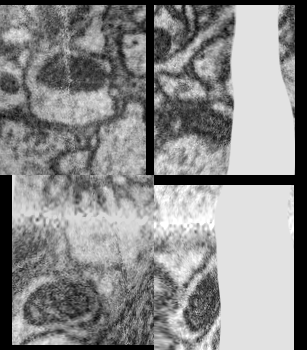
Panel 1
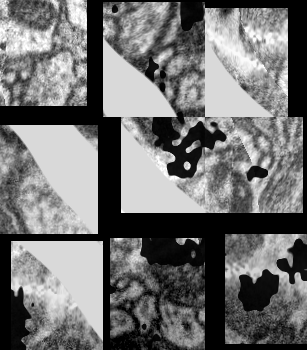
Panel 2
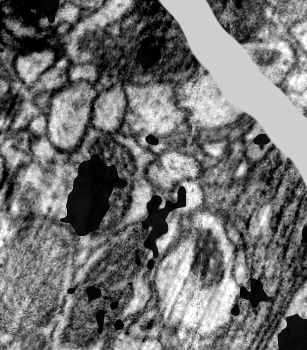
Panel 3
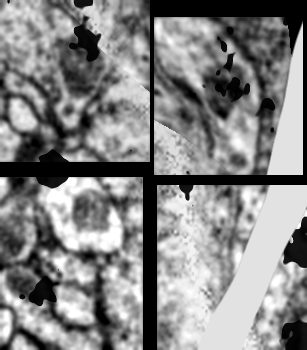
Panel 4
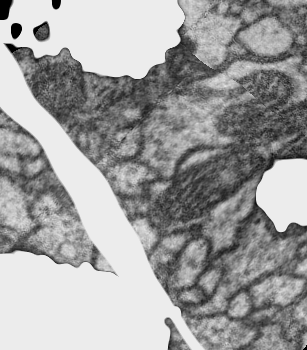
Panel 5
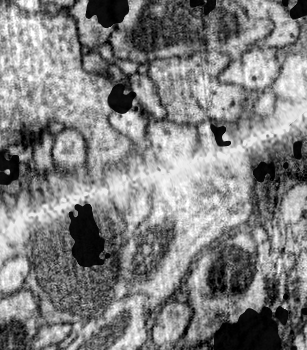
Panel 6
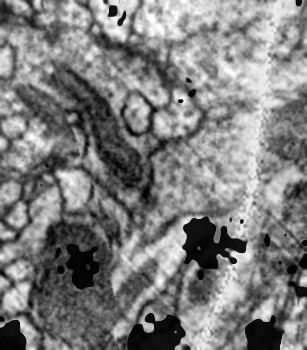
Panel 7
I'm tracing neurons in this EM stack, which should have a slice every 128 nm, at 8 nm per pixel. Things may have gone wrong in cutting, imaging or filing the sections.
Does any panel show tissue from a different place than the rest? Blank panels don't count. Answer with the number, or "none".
4

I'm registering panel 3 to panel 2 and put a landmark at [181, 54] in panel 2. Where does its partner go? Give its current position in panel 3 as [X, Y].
[43, 73]

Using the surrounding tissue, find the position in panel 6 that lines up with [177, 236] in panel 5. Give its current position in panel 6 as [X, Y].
[103, 139]

